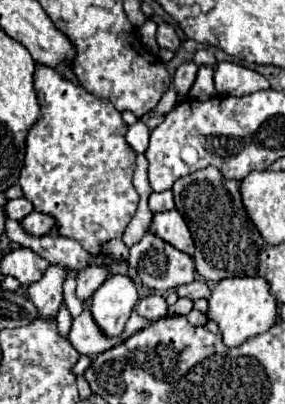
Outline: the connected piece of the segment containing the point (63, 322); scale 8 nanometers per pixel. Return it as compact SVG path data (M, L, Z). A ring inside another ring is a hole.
M62 303L60 311L58 311L58 315L56 315L56 325L58 325L58 333L60 333L64 339L68 339L68 329L70 329L70 325L72 325L72 317L70 317L70 313L68 313L68 309L66 309L64 303Z

